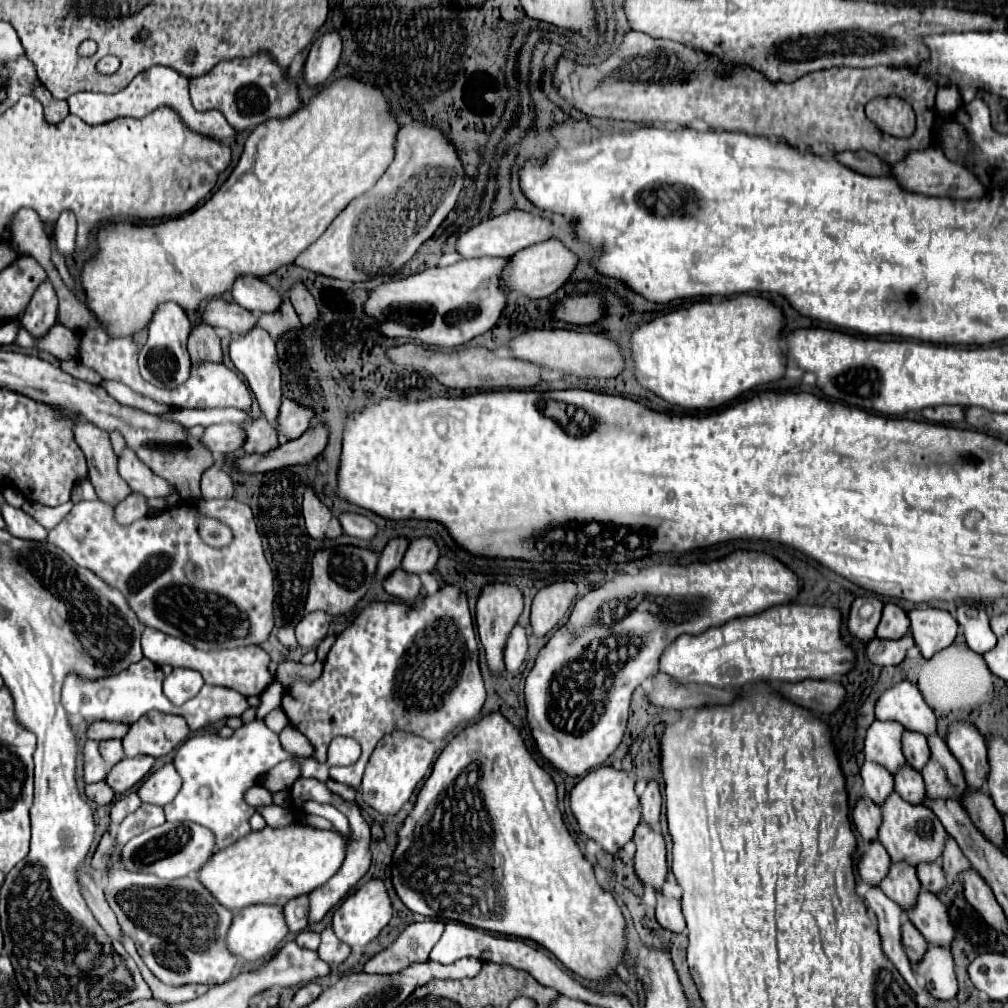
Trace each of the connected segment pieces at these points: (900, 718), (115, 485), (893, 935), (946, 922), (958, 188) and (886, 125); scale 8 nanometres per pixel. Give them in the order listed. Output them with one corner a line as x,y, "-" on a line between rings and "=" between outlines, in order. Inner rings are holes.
900,681
892,687
888,687
876,701
876,719
894,719
898,723
904,725
904,729
910,731
918,731
922,735
934,733
936,731
936,717
930,711
930,707
926,705
926,701
922,699
922,693
918,691
918,687
910,681
=
54,407
54,409
58,411
60,417
70,419
74,423
74,427
72,427
74,439
76,439
76,443
80,445
80,449
86,455
86,461
88,461
88,477
90,477
90,481
92,481
92,485
94,485
94,489
98,493
98,499
116,507
122,499
126,499
132,493
132,489
126,485
126,481
116,471
116,455
112,451
108,433
102,431
100,427
94,427
92,423
82,423
80,417
78,417
78,413
72,413
72,411
66,411
66,409
58,409
58,407
=
870,885
868,893
864,895
864,903
878,917
878,931
880,931
884,955
888,955
888,959
894,963
894,967
898,967
898,973
906,979
910,989
916,995
920,995
922,987
918,985
918,981
910,969
910,961
908,961
904,947
902,947
902,941
900,941
902,909
890,897
886,897
880,891
880,887
874,887
874,885
=
922,887
914,907
910,907
906,913
910,923
930,945
948,945
954,939
954,927
946,915
946,907
932,891
=
928,147
926,151
910,151
902,163
890,165
890,177
894,177
902,189
910,193
922,193
930,197
950,197
950,199
980,199
984,195
984,187
978,179
956,161
946,159
940,147
=
874,99
866,105
866,117
876,123
882,133
894,137
910,137
914,133
914,113
912,107
898,99

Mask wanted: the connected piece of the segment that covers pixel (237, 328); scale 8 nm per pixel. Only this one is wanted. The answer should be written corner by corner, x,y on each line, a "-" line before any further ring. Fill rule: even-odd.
212,297
206,301
202,311
202,321
212,327
224,327
232,335
242,335
256,325
256,317
236,303
228,303
222,297

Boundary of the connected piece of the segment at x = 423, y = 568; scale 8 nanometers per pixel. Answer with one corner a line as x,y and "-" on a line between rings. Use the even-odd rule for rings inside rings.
420,537
410,543
404,559
402,559
402,569
412,571
416,575
420,573
432,573
438,561
438,547
430,537

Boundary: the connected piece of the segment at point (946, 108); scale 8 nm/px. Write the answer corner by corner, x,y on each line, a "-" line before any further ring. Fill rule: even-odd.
954,86
941,87
935,96
936,109
945,115
954,114
954,111
962,105
960,93
954,89

